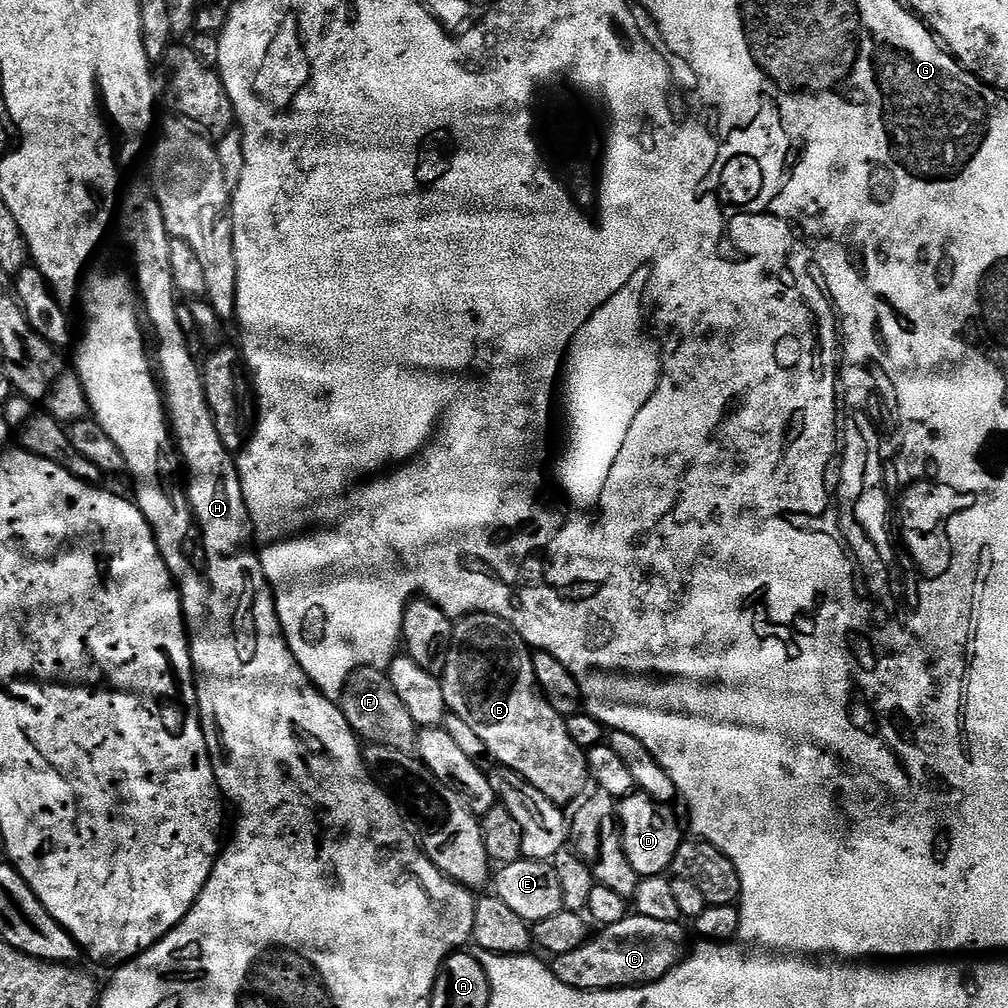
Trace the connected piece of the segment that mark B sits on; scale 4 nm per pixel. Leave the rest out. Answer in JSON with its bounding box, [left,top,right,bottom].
[440,612,590,806]

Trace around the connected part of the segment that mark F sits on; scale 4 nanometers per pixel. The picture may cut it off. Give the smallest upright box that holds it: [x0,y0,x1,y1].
[338,668,418,750]

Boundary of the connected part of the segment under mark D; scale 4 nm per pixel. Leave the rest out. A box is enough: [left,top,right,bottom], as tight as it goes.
[618,790,682,877]

